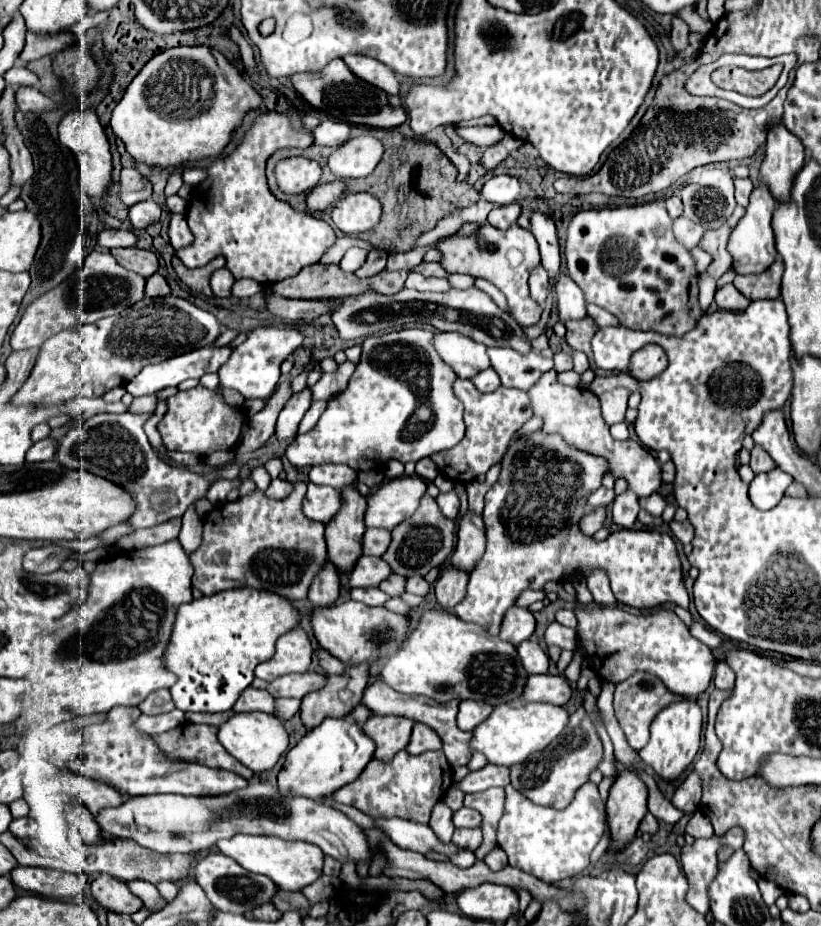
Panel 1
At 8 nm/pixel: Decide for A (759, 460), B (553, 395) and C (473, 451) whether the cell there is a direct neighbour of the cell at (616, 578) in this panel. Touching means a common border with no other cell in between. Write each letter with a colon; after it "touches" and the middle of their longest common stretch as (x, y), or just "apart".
A: apart
B: touches (576, 447)
C: touches (505, 449)

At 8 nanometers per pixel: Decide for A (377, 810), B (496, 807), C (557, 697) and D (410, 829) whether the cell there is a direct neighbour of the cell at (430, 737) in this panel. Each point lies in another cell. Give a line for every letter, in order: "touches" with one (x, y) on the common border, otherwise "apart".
A: touches (422, 752)
B: apart
C: apart
D: apart

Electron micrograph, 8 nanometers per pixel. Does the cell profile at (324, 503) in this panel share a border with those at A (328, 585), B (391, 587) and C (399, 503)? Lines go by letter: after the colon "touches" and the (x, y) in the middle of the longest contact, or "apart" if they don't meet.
A: apart
B: apart
C: apart

